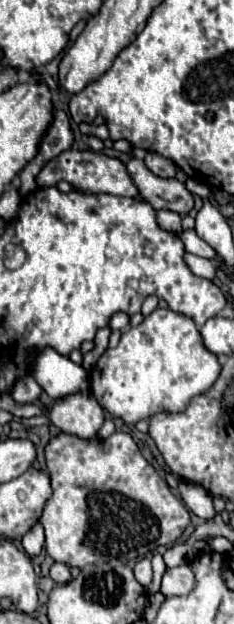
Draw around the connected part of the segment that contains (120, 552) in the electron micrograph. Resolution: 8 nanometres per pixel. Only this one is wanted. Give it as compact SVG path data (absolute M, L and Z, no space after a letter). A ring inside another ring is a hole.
M59 433L45 449L51 475L51 497L45 503L41 523L45 527L45 551L51 559L69 567L107 563L111 559L137 559L161 545L173 545L191 523L187 507L169 491L165 479L145 461L139 447L127 433L113 433L103 441L85 441Z

